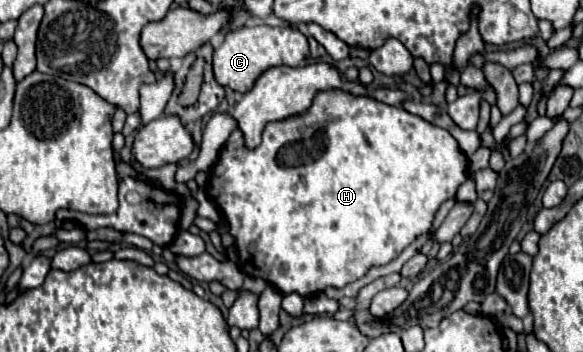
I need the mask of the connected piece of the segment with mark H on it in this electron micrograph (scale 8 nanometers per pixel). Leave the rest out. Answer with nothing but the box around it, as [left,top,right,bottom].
[206,91,468,297]

